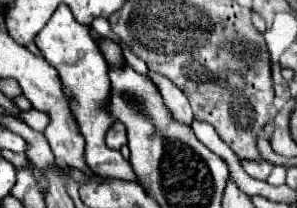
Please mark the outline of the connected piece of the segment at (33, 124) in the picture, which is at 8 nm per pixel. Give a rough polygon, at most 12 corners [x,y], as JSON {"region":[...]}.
{"region":[[35,108],[17,116],[33,130],[45,130],[49,118]]}

